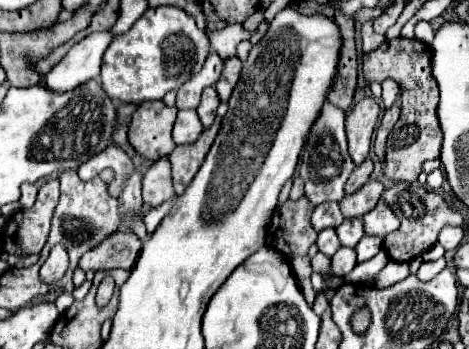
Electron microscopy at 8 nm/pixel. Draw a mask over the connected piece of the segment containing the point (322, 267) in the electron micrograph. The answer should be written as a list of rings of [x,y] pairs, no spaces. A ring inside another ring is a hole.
[[[318,252],[318,254],[312,258],[312,270],[318,272],[318,274],[322,274],[326,280],[334,276],[334,274],[332,274],[332,266],[330,266],[330,258],[324,256],[322,252]]]

